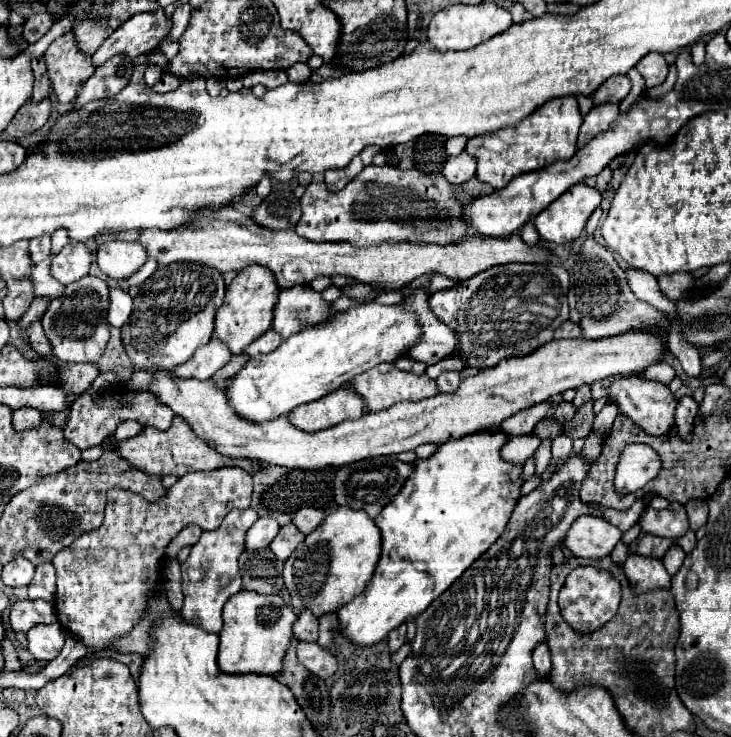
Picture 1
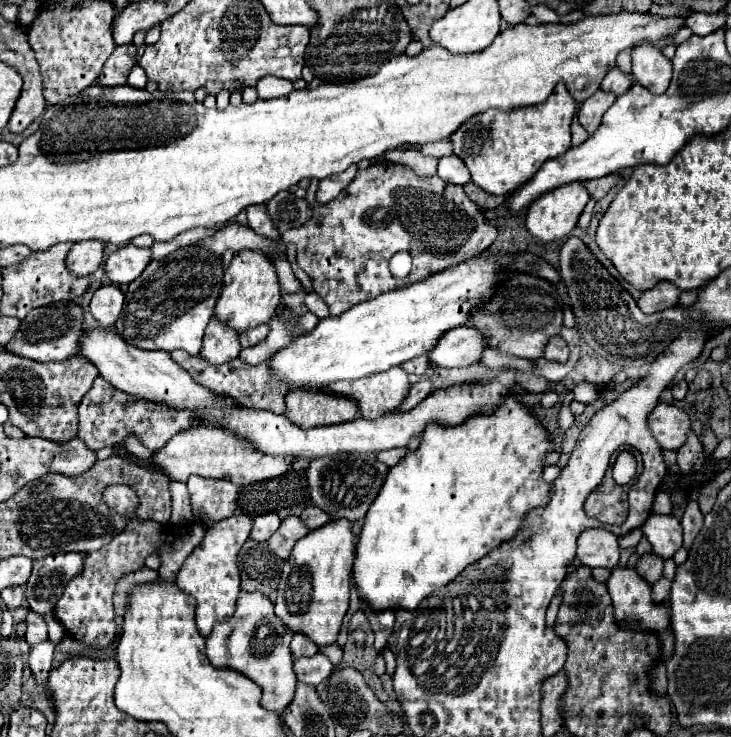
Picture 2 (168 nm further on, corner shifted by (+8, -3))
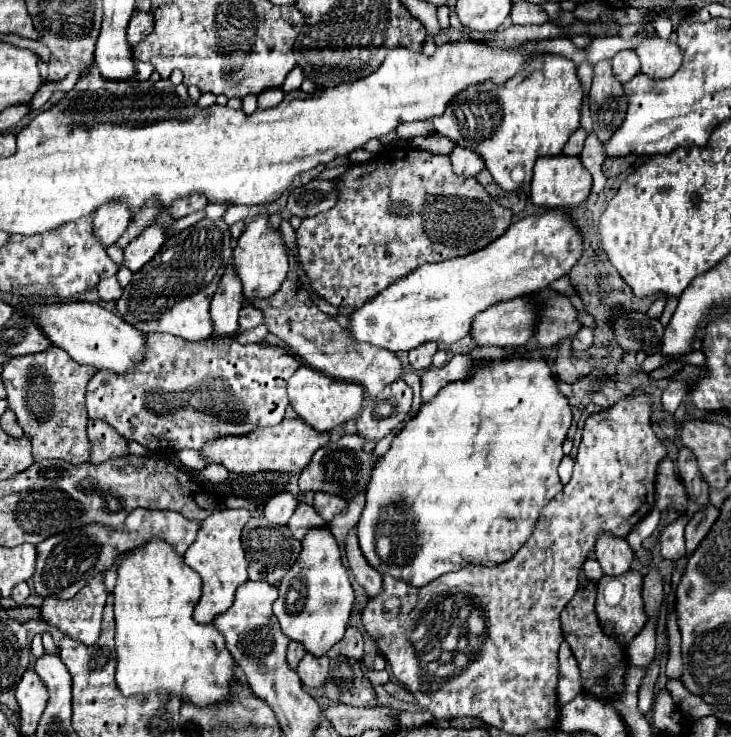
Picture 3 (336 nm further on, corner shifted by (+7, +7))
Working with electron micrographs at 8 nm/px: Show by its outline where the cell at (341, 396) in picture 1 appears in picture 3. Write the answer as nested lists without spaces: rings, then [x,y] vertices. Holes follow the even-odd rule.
[[[301,364],[299,370],[291,376],[287,390],[289,390],[291,408],[297,412],[297,416],[303,418],[307,424],[311,424],[319,432],[333,430],[333,428],[345,424],[347,420],[353,420],[361,412],[363,390],[359,384],[331,380],[325,374],[313,370],[311,366],[305,366],[305,364]]]

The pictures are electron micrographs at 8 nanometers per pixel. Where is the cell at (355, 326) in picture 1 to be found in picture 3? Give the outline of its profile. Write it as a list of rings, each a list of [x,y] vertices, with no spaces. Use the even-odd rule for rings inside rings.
[[[561,210],[527,216],[513,222],[501,238],[473,254],[417,266],[411,274],[399,278],[399,282],[393,282],[349,314],[349,328],[345,332],[353,342],[379,346],[395,354],[409,352],[425,342],[453,344],[469,334],[471,322],[481,310],[543,290],[553,280],[569,274],[581,250],[579,232]]]

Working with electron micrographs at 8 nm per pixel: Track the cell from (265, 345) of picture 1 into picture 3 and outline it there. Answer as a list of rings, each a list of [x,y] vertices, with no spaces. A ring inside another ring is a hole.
[[[245,304],[241,308],[241,320],[239,320],[241,330],[253,330],[253,328],[257,328],[261,324],[263,324],[261,310],[257,310],[253,304]]]

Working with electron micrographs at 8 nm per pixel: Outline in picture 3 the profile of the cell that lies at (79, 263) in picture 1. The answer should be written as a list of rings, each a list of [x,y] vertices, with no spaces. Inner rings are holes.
[[[111,202],[95,212],[93,232],[97,234],[97,240],[103,242],[105,248],[115,244],[127,230],[127,226],[129,226],[129,212],[125,204]]]

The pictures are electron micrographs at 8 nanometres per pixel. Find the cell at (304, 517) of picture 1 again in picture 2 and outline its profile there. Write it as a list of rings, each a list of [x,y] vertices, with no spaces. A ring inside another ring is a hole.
[[[308,506],[308,508],[302,512],[300,518],[304,520],[304,524],[306,524],[310,530],[320,528],[320,526],[324,526],[324,524],[328,524],[328,522],[332,520],[326,512],[322,512],[322,510],[316,508],[316,506]]]

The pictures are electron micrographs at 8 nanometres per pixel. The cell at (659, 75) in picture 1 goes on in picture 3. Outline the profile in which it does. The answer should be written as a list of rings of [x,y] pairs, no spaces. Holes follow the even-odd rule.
[[[645,36],[635,54],[641,60],[641,72],[651,78],[671,78],[681,66],[681,50],[675,42],[659,36]]]

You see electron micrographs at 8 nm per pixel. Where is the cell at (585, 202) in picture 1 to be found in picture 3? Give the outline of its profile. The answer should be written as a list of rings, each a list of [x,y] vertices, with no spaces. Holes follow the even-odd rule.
[[[551,156],[551,158],[541,158],[535,164],[535,174],[531,180],[531,202],[535,206],[547,208],[547,210],[573,210],[581,206],[591,190],[591,174],[583,168],[581,160],[577,156]]]

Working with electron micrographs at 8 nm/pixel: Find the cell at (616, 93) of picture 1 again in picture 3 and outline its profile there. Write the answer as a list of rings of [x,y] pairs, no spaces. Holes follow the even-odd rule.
[[[621,50],[611,58],[611,66],[613,66],[613,74],[615,78],[625,84],[629,82],[635,74],[639,74],[639,58],[633,50]]]

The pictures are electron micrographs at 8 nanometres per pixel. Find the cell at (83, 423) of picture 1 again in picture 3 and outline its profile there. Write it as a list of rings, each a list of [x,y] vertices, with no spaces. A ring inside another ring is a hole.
[[[143,334],[153,352],[145,362],[125,374],[117,376],[99,370],[87,384],[87,412],[89,418],[99,418],[113,426],[123,438],[135,440],[145,448],[191,448],[199,450],[201,444],[229,434],[247,434],[257,426],[275,426],[283,420],[287,398],[287,382],[299,368],[293,354],[269,344],[239,344],[235,338],[205,338],[201,342],[185,342],[173,334]]]

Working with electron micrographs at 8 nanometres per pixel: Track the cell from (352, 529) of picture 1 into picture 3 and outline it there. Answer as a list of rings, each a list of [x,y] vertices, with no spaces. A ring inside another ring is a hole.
[[[321,526],[309,530],[301,542],[301,554],[297,562],[279,582],[279,598],[273,604],[273,614],[277,616],[283,634],[291,640],[301,642],[305,650],[315,656],[327,654],[329,648],[337,644],[345,634],[353,600],[355,594],[331,528]]]

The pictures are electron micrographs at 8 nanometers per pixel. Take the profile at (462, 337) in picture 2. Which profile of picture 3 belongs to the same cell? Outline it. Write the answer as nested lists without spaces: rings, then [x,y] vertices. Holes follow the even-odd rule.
[[[519,296],[507,302],[499,302],[477,314],[469,336],[477,346],[517,348],[533,338],[533,320],[535,312],[531,300]]]

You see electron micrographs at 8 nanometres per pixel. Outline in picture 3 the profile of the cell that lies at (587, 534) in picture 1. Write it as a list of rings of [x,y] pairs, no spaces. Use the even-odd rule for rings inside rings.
[[[599,534],[593,552],[603,572],[609,576],[619,576],[631,568],[633,550],[625,538],[617,538],[615,534]]]

